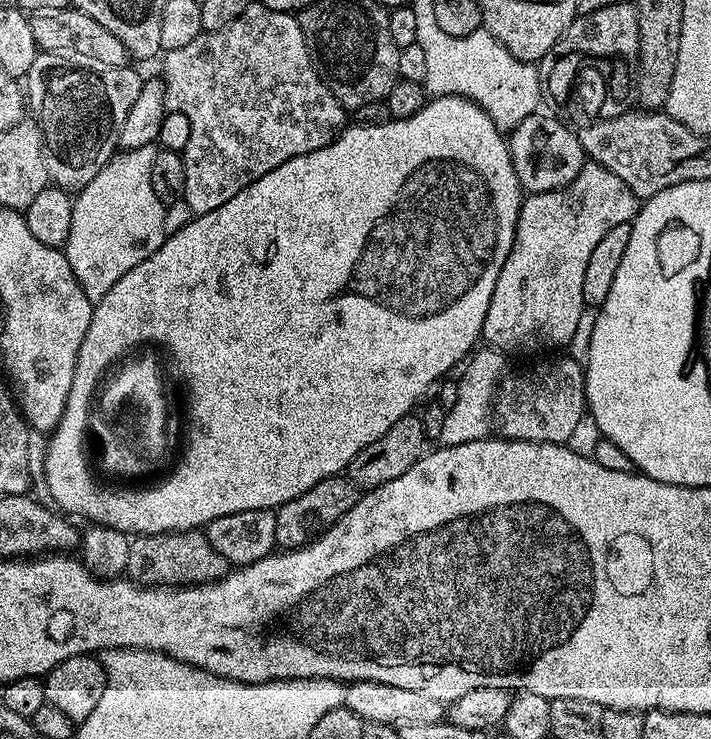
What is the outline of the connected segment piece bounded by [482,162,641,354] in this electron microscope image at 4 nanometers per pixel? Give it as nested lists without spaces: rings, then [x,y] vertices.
[[[593,162],[585,163],[584,169],[578,174],[578,178],[574,178],[574,182],[570,182],[565,188],[559,188],[553,192],[537,192],[525,195],[520,205],[520,213],[518,214],[514,246],[502,266],[502,274],[498,274],[498,283],[494,286],[494,294],[490,298],[490,310],[486,310],[484,331],[482,333],[483,343],[487,347],[494,348],[497,352],[505,354],[511,354],[511,352],[540,352],[543,348],[556,348],[552,350],[560,350],[568,346],[571,338],[574,336],[574,330],[577,329],[578,318],[581,317],[586,307],[582,298],[582,278],[586,275],[586,261],[589,260],[591,252],[594,251],[594,246],[598,246],[598,242],[609,230],[614,226],[631,224],[632,219],[640,211],[640,206],[641,201],[632,193],[630,186],[626,186],[626,182],[622,182],[622,178],[618,178],[613,172],[602,167],[601,164]]]

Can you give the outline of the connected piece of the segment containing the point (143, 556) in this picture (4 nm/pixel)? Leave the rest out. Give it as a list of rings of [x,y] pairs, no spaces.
[[[203,531],[163,532],[149,536],[133,535],[130,540],[130,558],[127,575],[135,583],[145,586],[191,586],[212,584],[228,575],[230,565],[210,544]]]

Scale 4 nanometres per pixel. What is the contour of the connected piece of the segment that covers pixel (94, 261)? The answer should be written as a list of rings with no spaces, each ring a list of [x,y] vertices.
[[[147,144],[141,148],[130,148],[117,151],[112,161],[92,179],[85,188],[75,193],[70,218],[70,238],[62,249],[64,257],[70,262],[70,270],[74,270],[74,278],[78,278],[78,286],[93,302],[101,300],[138,262],[150,258],[158,246],[162,246],[165,238],[164,210],[166,205],[154,194],[154,186],[150,186],[150,166],[154,166],[154,158],[158,151],[156,144]]]

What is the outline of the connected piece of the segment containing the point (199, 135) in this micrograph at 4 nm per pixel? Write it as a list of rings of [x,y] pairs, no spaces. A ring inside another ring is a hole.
[[[253,2],[250,6],[246,6],[246,10],[242,10],[242,14],[238,18],[234,18],[234,22],[230,22],[230,26],[217,32],[201,32],[198,38],[194,38],[194,42],[167,53],[163,60],[164,103],[171,111],[181,112],[186,114],[186,118],[190,118],[190,142],[186,142],[182,153],[186,166],[186,186],[182,198],[195,215],[201,216],[210,210],[218,210],[218,206],[222,206],[222,202],[230,202],[230,198],[234,198],[234,194],[238,194],[238,190],[250,186],[250,182],[262,178],[262,174],[270,174],[270,170],[282,166],[282,162],[290,162],[290,158],[298,158],[302,154],[322,150],[331,144],[345,127],[346,109],[338,102],[338,98],[334,98],[334,94],[324,83],[324,78],[320,75],[319,67],[314,63],[312,52],[300,29],[299,19],[293,13],[279,12],[266,6],[263,2]]]

